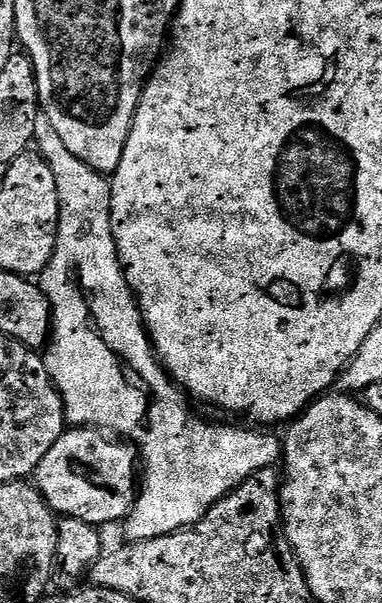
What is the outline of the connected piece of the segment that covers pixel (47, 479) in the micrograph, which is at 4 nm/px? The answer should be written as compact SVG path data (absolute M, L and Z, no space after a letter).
M70 426L56 444L40 462L35 470L32 480L37 487L37 492L46 501L50 511L59 517L80 519L84 523L95 526L114 524L125 521L134 505L136 495L136 469L139 467L140 457L133 444L113 435L107 434L103 429L89 426Z

